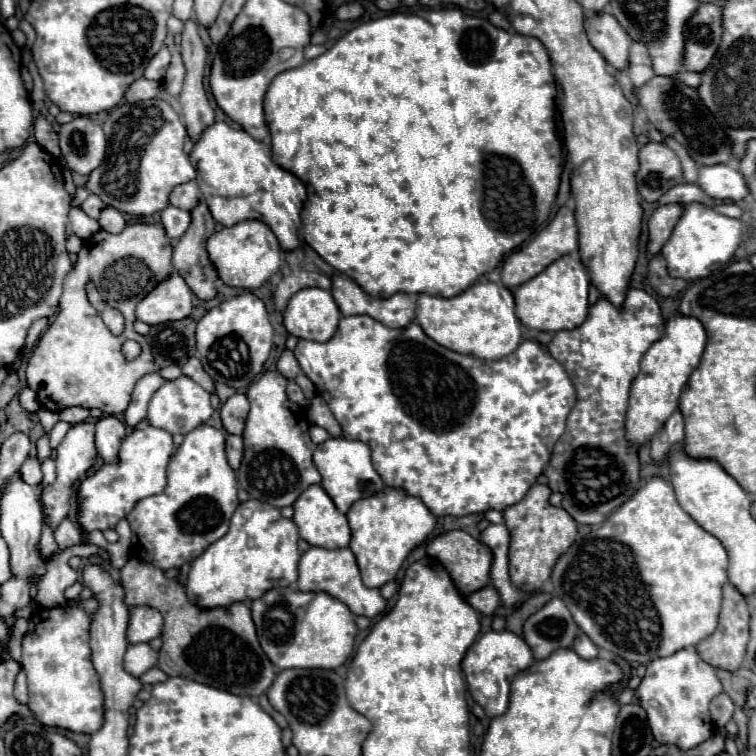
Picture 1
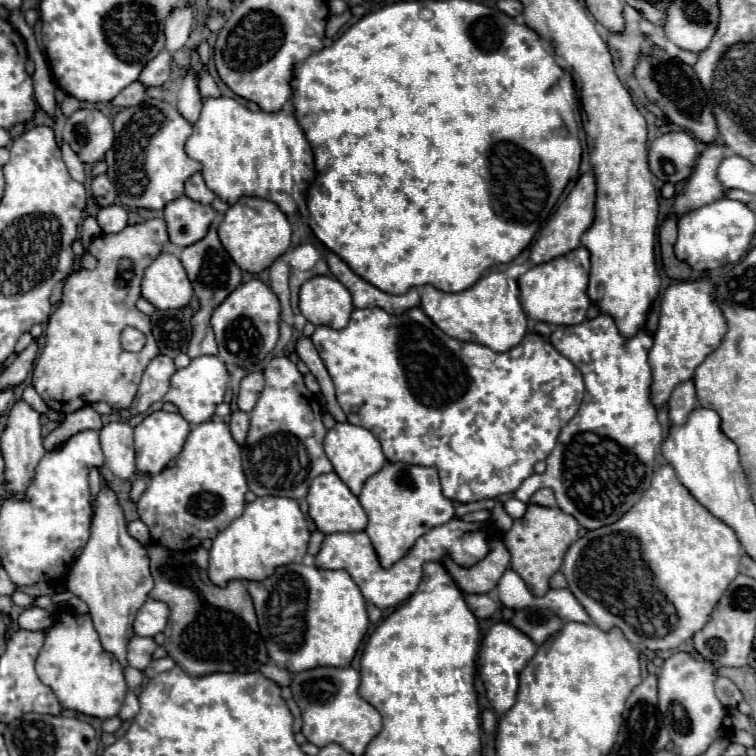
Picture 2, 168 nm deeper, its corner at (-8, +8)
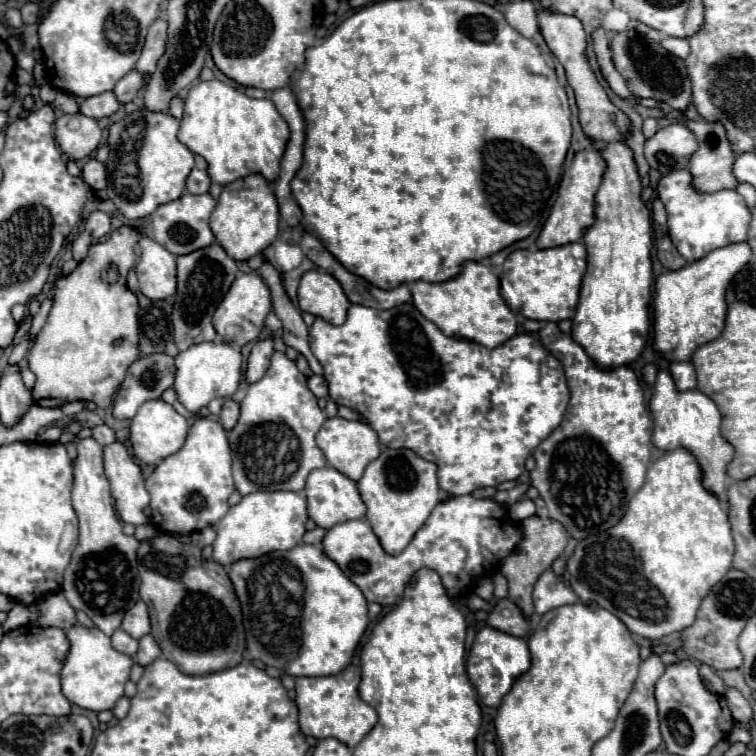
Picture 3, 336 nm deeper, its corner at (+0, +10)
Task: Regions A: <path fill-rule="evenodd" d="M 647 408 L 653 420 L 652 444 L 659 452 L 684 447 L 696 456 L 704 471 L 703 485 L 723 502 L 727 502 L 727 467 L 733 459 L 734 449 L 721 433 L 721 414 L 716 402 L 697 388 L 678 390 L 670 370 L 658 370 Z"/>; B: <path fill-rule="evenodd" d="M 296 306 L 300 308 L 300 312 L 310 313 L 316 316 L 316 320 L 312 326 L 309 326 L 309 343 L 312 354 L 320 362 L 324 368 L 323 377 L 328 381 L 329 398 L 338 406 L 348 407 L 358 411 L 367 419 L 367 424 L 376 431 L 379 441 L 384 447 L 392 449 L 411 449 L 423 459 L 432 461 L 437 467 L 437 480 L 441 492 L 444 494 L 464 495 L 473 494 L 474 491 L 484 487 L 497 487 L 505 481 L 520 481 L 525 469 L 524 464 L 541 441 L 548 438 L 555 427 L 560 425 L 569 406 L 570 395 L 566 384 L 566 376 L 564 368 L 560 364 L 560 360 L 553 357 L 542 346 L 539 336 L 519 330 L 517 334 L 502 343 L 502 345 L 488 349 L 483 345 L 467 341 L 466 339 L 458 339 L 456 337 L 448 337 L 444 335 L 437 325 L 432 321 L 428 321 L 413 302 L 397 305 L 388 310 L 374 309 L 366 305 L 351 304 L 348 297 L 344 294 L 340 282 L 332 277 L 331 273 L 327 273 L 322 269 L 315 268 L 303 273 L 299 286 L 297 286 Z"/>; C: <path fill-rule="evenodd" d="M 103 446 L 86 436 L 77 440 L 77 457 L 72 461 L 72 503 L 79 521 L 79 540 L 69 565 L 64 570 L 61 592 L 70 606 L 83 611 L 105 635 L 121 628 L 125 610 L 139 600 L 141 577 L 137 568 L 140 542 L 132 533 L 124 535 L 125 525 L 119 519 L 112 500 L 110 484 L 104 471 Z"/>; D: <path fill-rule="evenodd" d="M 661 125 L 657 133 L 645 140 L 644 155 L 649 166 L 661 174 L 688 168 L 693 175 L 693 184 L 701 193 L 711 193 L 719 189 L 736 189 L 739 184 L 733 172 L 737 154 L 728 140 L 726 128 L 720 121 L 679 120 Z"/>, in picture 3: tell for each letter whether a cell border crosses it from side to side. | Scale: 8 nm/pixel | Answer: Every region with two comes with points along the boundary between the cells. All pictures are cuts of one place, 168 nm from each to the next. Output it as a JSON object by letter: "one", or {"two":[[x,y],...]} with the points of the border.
{"A":"one","B":{"two":[[350,303],[345,320],[341,324],[333,324],[320,316],[316,318]]},"C":"one","D":{"two":[[684,121],[696,139],[696,149],[691,155],[687,167]]}}

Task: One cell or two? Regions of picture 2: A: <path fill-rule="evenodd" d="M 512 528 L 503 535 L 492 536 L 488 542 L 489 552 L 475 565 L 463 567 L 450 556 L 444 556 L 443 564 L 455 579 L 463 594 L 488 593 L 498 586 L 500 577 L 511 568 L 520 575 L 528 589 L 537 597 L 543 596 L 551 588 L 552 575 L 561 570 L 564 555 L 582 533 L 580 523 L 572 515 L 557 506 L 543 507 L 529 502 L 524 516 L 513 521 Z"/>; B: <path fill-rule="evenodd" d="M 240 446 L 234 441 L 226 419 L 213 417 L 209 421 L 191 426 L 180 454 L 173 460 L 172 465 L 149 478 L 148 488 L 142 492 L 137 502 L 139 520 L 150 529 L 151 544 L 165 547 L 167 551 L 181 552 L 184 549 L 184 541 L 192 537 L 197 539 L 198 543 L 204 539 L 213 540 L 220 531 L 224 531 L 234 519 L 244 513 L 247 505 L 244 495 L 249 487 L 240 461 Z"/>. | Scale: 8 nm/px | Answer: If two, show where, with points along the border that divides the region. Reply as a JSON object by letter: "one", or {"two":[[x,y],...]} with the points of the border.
{"A":{"two":[[502,535],[503,543],[510,555],[509,565],[511,567]]},"B":"one"}

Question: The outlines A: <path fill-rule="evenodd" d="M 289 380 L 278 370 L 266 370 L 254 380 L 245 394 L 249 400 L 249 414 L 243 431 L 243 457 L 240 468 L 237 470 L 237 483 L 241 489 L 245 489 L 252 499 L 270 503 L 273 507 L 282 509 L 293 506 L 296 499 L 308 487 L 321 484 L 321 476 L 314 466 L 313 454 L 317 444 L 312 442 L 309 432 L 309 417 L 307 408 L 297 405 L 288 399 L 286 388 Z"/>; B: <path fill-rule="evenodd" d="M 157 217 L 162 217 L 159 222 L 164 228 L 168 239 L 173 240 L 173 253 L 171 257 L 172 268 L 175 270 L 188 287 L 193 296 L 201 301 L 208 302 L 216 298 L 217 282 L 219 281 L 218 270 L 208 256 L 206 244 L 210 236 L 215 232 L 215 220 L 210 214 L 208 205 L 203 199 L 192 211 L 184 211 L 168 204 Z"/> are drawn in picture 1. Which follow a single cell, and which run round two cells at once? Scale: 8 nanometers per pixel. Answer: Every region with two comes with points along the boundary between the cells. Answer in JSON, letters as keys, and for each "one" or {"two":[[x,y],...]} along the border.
{"A":"one","B":{"two":[[189,211],[191,218],[189,226],[174,243]]}}

